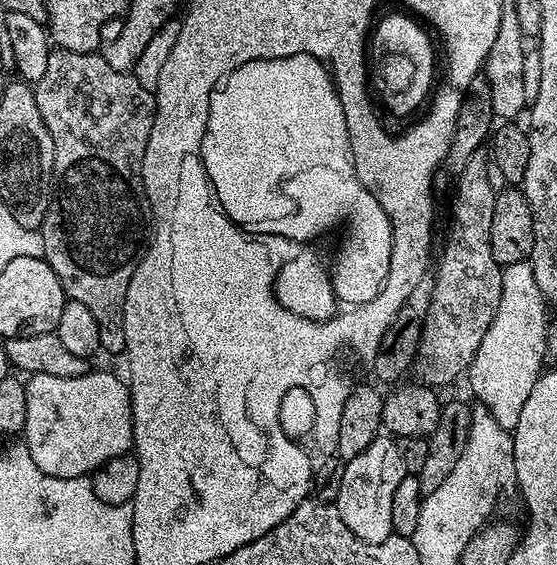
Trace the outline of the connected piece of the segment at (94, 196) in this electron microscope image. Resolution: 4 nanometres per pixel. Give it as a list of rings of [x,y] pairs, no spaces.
[[[56,47],[50,48],[47,59],[47,72],[43,79],[35,82],[33,91],[35,103],[39,107],[39,115],[43,115],[43,123],[47,131],[53,134],[53,195],[49,198],[49,206],[45,212],[45,218],[39,230],[43,239],[43,251],[45,262],[55,271],[59,283],[63,287],[66,298],[70,301],[83,303],[83,307],[91,310],[95,315],[95,323],[99,323],[99,343],[104,352],[124,354],[125,332],[123,331],[123,311],[127,299],[127,287],[131,283],[131,275],[135,275],[135,267],[141,261],[141,254],[147,248],[147,233],[145,229],[145,213],[147,217],[147,202],[145,200],[145,188],[141,178],[141,160],[147,147],[147,139],[151,135],[153,116],[157,114],[157,98],[155,93],[147,91],[139,83],[131,71],[120,73],[107,63],[107,59],[100,52],[80,53],[79,51],[67,51]]]

